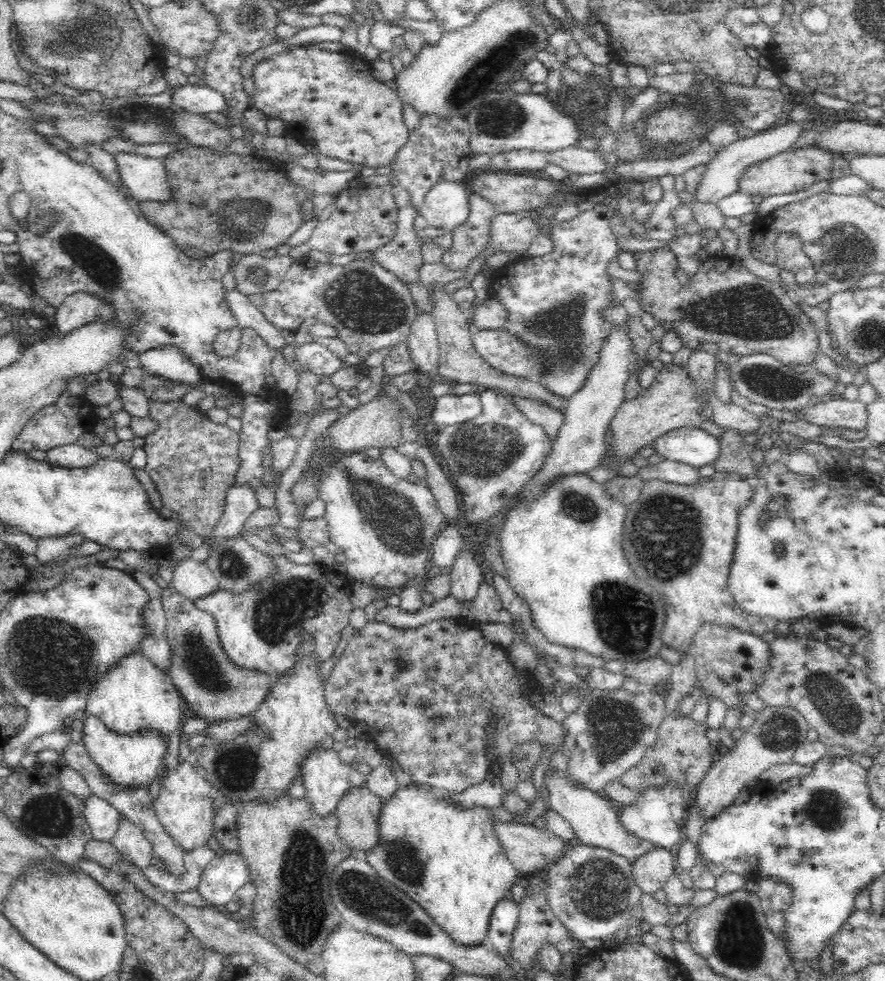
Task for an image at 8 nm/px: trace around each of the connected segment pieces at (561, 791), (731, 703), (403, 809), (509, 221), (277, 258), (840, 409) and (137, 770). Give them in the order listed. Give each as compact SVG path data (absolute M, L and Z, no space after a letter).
M549 766L544 773L543 784L547 790L549 805L571 824L576 833L577 842L617 852L620 856L625 856L629 864L649 850L662 849L659 844L652 844L649 840L644 840L630 832L621 823L618 803L608 795L594 792L583 784L571 780L567 768L558 770Z
M705 623L695 632L692 652L696 660L697 685L703 695L714 695L715 699L726 703L728 708L742 706L748 708L740 699L746 692L754 690L763 682L763 668L768 666L771 651L755 633L744 632L734 626L720 626Z
M412 782L408 785L399 785L392 796L388 800L382 802L382 812L378 816L378 842L372 848L364 850L362 857L368 861L368 864L382 877L384 880L391 882L396 888L406 892L407 896L418 902L424 910L439 924L457 944L480 944L486 940L486 932L488 932L488 920L490 914L494 910L495 904L504 899L506 892L513 887L514 880L518 878L519 872L512 864L512 861L506 856L499 838L496 836L493 824L496 822L493 815L490 814L492 808L488 806L472 806L472 808L464 808L460 804L455 804L453 800L449 800L447 796L438 795L433 791L434 788L427 785Z
M497 213L490 224L490 242L488 246L476 256L468 265L468 273L464 279L449 283L446 288L453 293L458 288L470 286L472 279L482 271L485 258L494 255L494 252L527 251L538 236L544 234L538 223L531 217L521 213Z
M256 253L238 256L234 274L237 290L242 294L253 295L277 290L284 282L292 264L289 255Z
M842 392L823 397L817 403L809 403L798 408L794 413L793 408L768 408L762 418L768 416L780 421L786 427L789 424L802 421L809 424L822 426L839 426L852 430L862 430L867 427L866 403L860 400L849 400L842 396Z
M87 715L84 719L83 742L92 761L113 782L126 786L148 786L158 776L161 764L169 750L168 735L149 728L140 732L116 732L108 728L97 716Z

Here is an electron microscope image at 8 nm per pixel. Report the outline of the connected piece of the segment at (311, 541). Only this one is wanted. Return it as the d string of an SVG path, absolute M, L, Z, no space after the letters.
M322 517L302 520L298 530L290 530L280 522L276 523L275 526L272 525L272 530L276 532L277 536L284 537L285 539L299 538L299 540L303 540L303 544L308 548L325 546L330 542L328 523Z

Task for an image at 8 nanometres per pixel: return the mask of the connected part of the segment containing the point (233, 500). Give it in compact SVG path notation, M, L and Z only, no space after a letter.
M241 482L234 483L228 490L225 498L225 509L214 530L201 546L191 550L191 556L201 562L206 561L208 550L216 538L232 538L241 535L243 524L257 508L255 489Z

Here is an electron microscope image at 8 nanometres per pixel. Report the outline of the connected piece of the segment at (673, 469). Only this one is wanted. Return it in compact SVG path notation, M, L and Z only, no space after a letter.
M666 458L657 464L648 463L638 467L638 476L643 481L660 479L678 484L692 484L700 478L697 468Z

